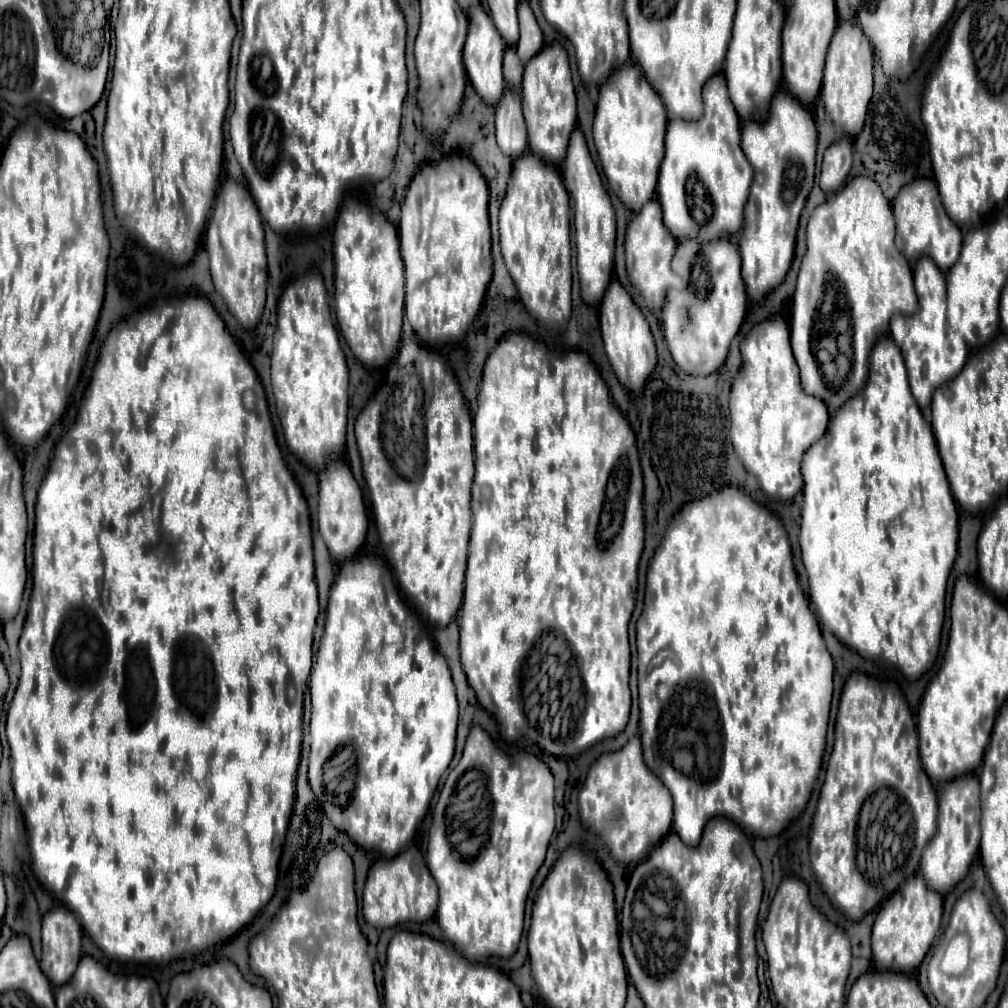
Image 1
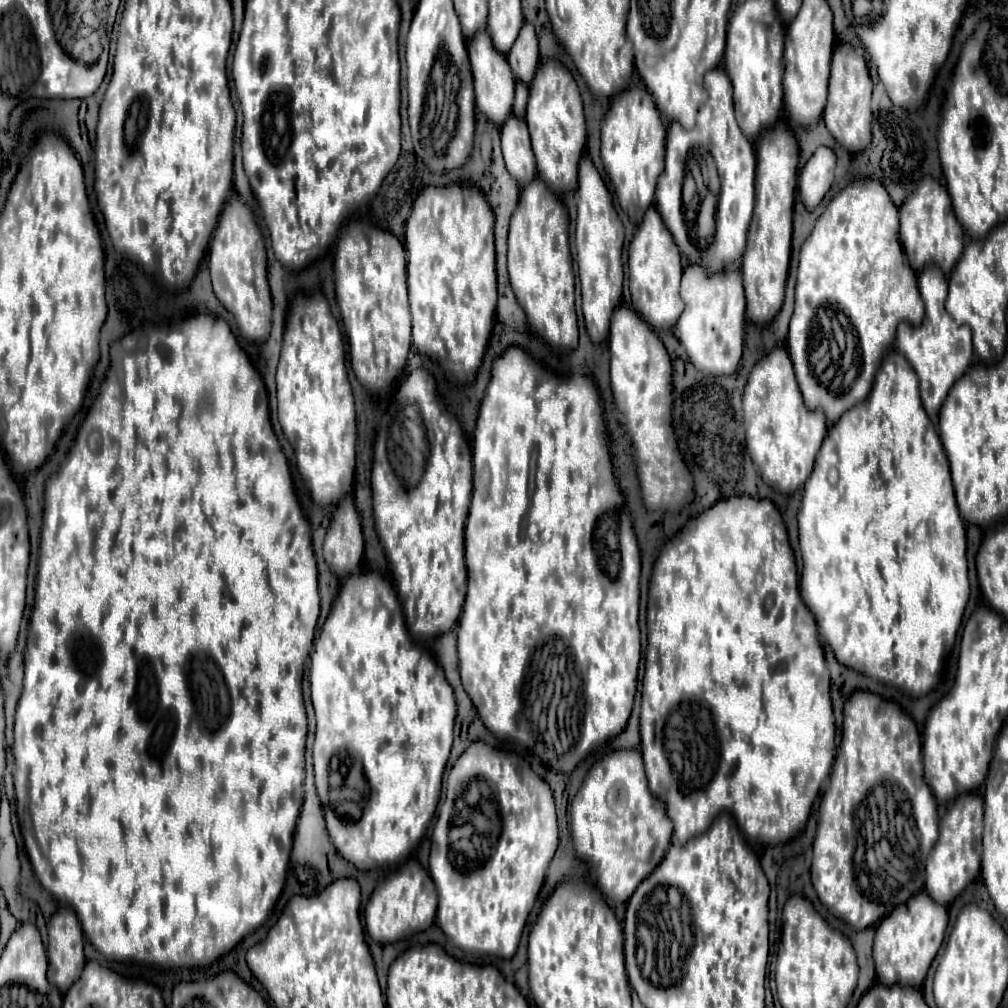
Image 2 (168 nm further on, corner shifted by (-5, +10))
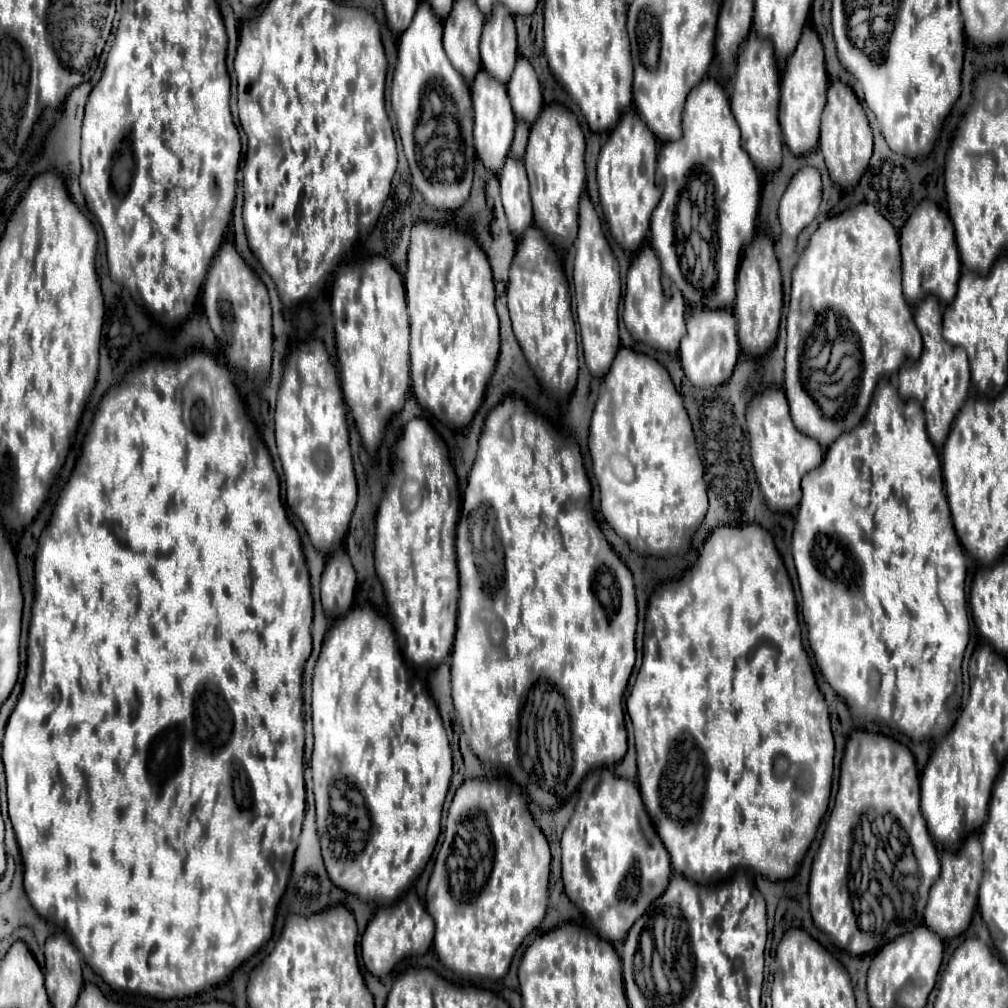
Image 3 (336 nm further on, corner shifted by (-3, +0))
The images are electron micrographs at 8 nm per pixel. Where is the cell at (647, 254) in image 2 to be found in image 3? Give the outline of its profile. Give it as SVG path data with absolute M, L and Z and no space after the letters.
M642 245L632 259L626 279L626 295L624 295L624 321L632 337L654 349L676 353L680 339L684 335L684 313L686 313L684 297L676 287L672 295L666 295L662 285L660 261L650 245Z

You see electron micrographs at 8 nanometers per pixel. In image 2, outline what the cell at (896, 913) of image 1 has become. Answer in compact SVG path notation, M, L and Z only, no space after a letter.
M926 891L914 895L906 905L894 909L886 919L880 921L876 927L874 937L874 965L876 965L876 979L882 985L908 985L908 987L922 987L930 963L934 961L948 927L948 913L944 905L930 901Z

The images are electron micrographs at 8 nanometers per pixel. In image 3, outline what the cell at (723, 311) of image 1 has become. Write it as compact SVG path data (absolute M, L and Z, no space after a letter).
M696 309L686 317L686 335L680 343L680 361L694 387L716 387L730 379L740 355L736 317L728 309Z

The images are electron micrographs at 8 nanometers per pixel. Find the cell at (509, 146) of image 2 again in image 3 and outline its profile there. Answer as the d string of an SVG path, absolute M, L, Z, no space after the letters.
M512 155L506 157L504 167L500 171L500 189L502 189L502 203L506 209L508 223L512 227L512 233L520 239L522 233L532 223L530 187L528 187L524 163L520 159Z

